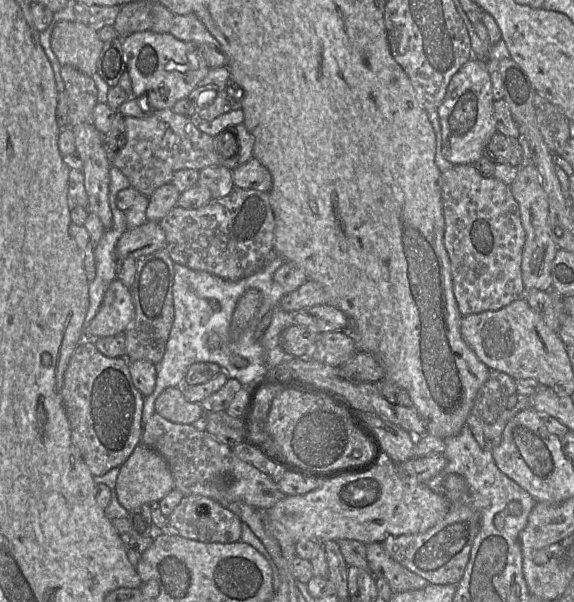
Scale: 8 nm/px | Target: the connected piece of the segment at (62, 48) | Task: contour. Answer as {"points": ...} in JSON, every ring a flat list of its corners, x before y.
{"points":[[78,21,58,22,51,34,51,48,61,66,71,66,92,77,103,42,97,31]]}

